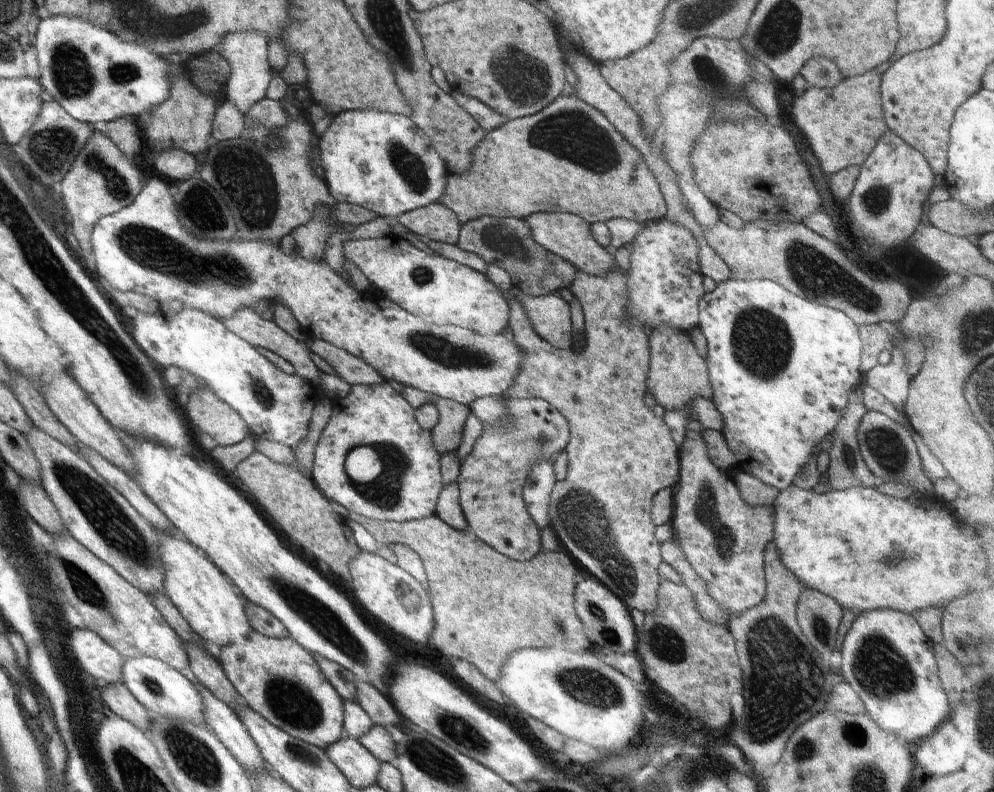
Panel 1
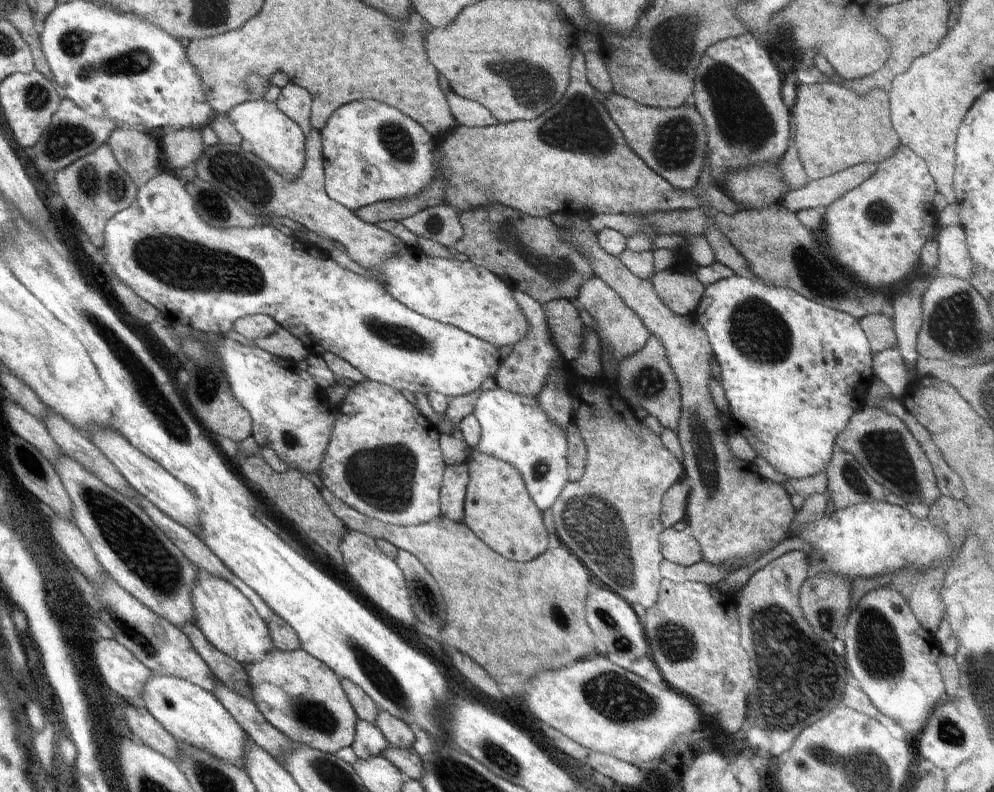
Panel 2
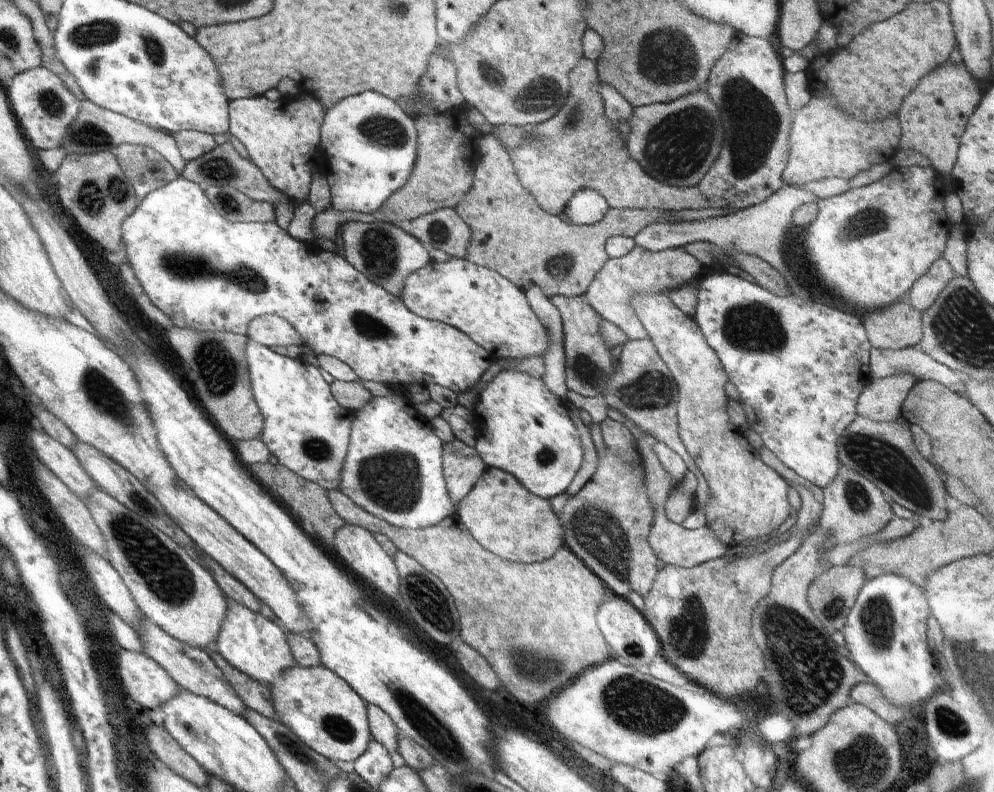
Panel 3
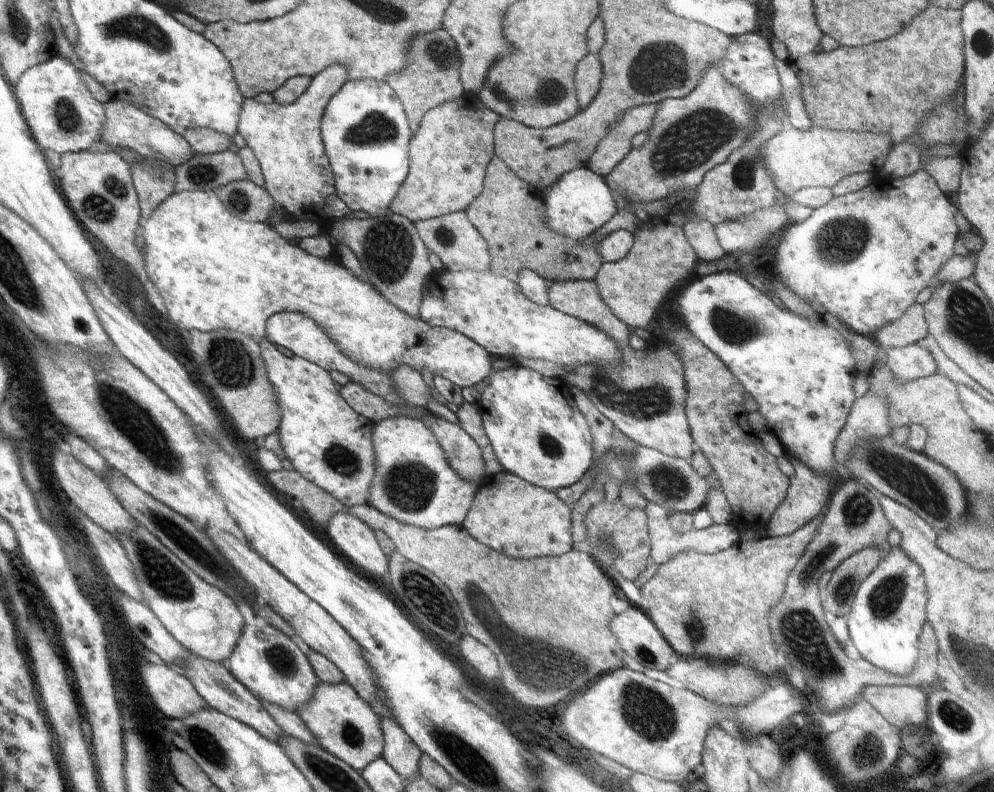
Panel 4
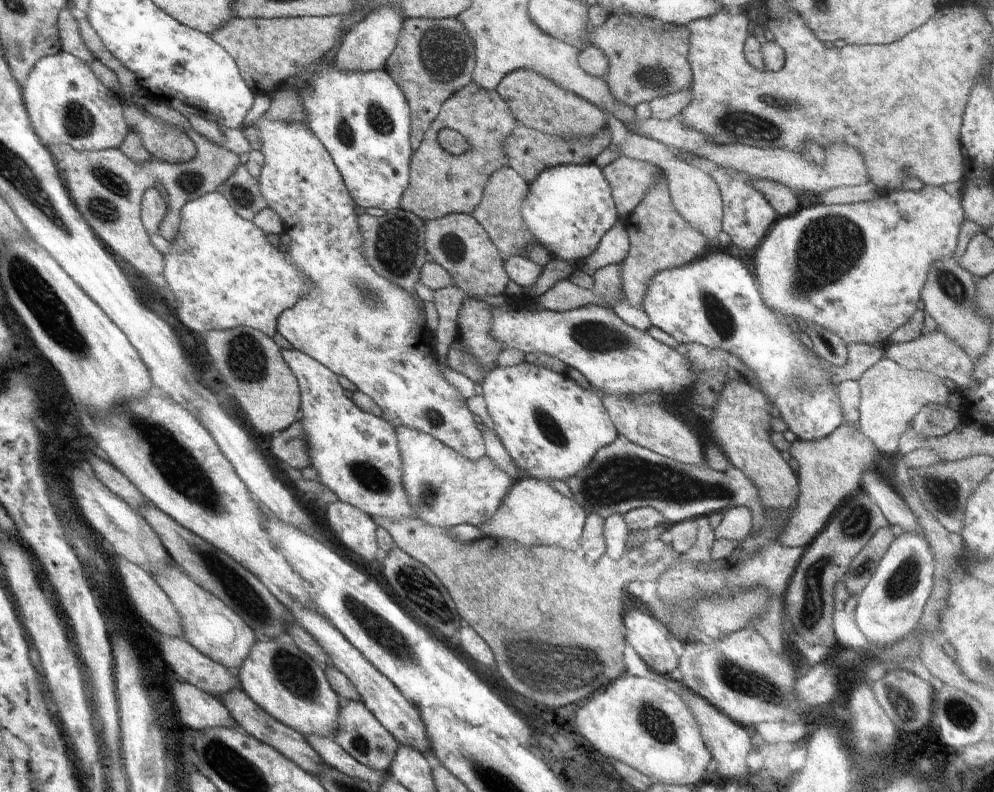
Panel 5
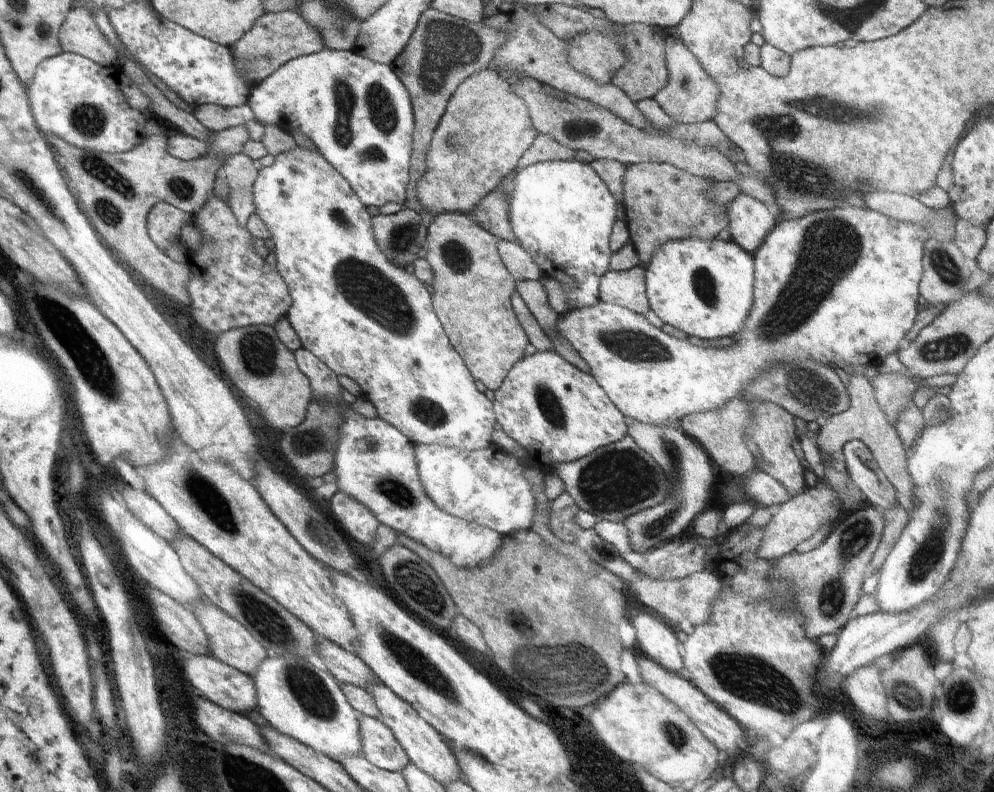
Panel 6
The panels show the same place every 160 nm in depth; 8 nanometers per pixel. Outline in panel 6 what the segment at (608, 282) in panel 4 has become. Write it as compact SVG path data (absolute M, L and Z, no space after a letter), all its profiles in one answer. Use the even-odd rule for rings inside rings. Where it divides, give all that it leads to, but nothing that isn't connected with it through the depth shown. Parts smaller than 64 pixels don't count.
M640 163L626 167L623 176L625 222L630 241L639 254L640 266L648 264L651 254L663 242L699 238L714 239L720 230L728 230L728 206L715 203L706 196L713 179L696 176L663 163Z

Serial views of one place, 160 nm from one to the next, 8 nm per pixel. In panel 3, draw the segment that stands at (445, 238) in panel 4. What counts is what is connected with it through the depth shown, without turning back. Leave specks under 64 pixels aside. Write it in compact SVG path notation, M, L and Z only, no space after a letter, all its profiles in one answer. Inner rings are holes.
M440 209L410 222L401 222L399 226L412 233L428 249L442 250L450 259L467 258L472 233L455 209Z

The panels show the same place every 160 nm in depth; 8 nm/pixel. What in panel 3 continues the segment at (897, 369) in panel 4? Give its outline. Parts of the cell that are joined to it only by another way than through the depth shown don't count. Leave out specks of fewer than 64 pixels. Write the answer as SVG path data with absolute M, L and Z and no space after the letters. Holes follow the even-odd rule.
M909 372L870 379L858 397L857 414L877 423L894 423L916 383L917 378Z

